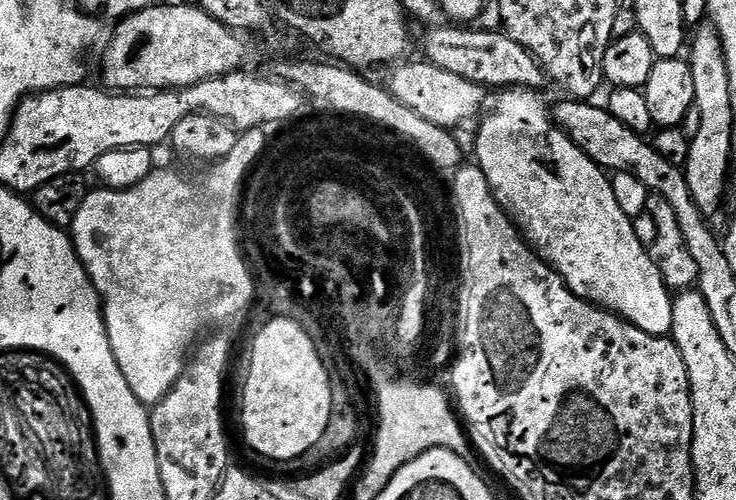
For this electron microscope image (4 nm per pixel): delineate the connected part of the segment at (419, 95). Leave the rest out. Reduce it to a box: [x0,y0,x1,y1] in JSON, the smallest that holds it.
[390,62,486,130]

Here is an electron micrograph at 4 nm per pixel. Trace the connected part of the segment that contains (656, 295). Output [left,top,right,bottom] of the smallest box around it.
[475,88,673,336]

